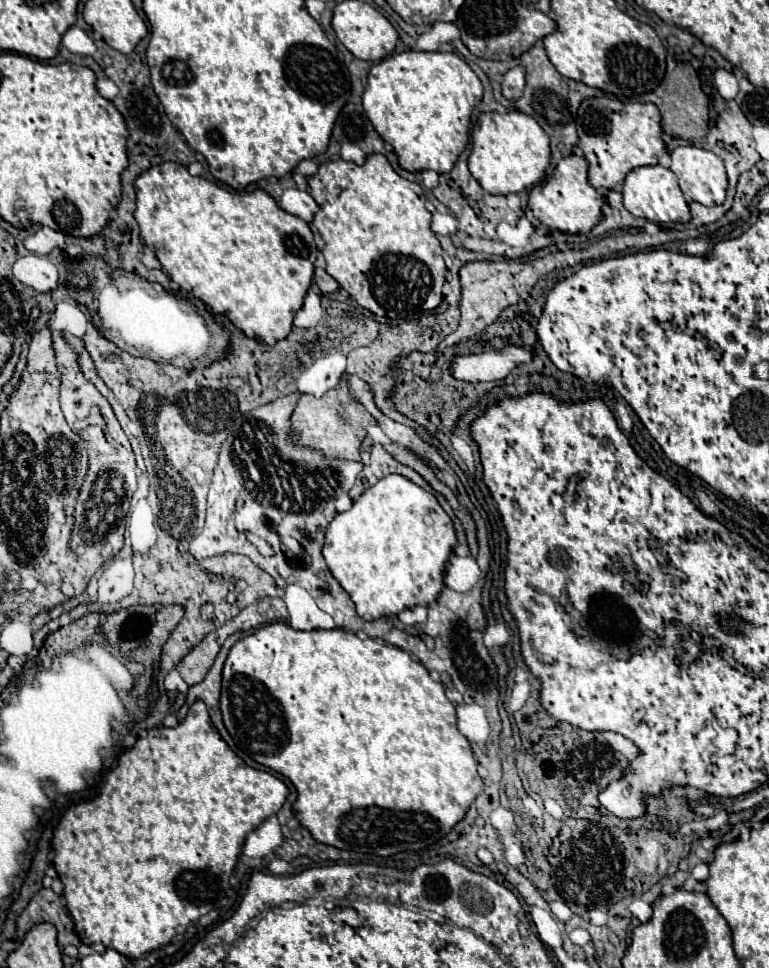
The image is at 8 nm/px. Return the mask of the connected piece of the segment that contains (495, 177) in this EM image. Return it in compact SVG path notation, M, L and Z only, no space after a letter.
M515 108L505 114L485 112L477 118L471 132L473 148L469 156L469 172L489 194L511 194L531 188L545 172L549 164L549 138L543 128L531 118Z

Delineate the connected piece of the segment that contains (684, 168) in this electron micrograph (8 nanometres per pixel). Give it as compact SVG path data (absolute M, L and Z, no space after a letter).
M677 146L671 152L671 170L687 198L703 206L723 204L727 174L723 160L713 152L697 146Z

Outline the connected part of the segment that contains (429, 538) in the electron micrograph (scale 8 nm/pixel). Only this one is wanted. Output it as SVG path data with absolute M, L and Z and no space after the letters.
M389 474L375 486L367 488L351 510L337 514L325 532L323 556L325 562L341 584L341 588L355 602L357 614L363 620L377 620L383 616L395 616L405 608L427 606L443 590L445 564L455 546L455 528L451 518L437 504L435 496L409 482L405 476Z

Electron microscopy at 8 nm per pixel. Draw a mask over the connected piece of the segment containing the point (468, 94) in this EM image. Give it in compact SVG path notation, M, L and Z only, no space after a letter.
M405 50L401 54L387 56L381 62L375 62L369 70L369 82L363 92L363 108L379 132L379 136L393 146L399 166L409 172L435 170L439 174L449 172L459 154L469 142L469 122L471 112L483 96L483 84L479 76L467 66L463 58L455 52L419 52Z

